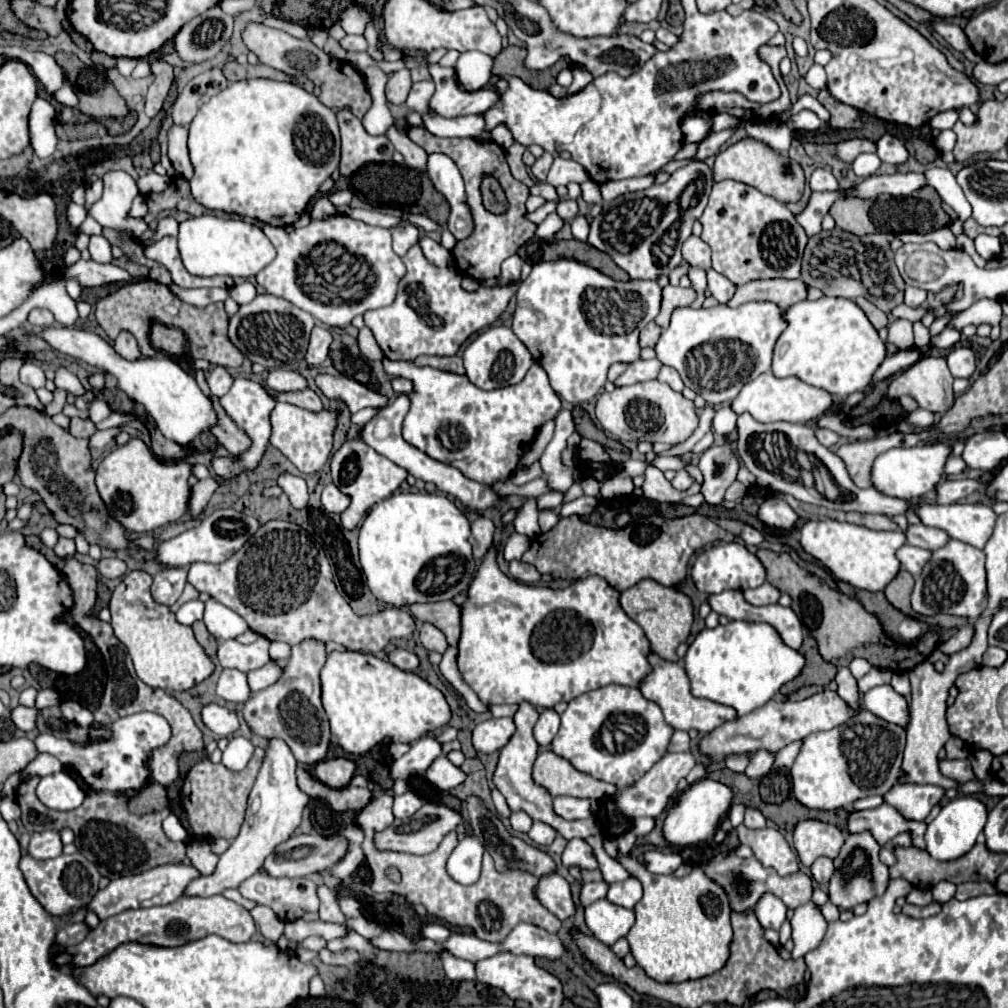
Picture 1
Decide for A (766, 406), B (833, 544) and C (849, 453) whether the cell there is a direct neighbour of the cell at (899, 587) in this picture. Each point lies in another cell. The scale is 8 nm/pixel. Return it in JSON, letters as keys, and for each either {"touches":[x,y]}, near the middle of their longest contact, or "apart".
{"A":"apart","B":{"touches":[891,579]},"C":"apart"}

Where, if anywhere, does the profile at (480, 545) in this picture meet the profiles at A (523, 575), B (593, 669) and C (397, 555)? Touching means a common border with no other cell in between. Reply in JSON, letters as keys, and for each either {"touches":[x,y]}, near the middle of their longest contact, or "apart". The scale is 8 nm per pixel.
{"A":"apart","B":{"touches":[486,553]},"C":{"touches":[470,543]}}

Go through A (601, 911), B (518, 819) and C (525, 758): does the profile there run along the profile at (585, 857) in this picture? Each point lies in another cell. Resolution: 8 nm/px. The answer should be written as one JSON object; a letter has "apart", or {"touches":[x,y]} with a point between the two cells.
{"A":"apart","B":"apart","C":{"touches":[577,837]}}

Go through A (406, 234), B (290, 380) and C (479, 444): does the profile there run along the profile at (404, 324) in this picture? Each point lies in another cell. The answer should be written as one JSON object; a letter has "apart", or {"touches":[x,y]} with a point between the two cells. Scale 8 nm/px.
{"A":{"touches":[409,249]},"B":"apart","C":{"touches":[397,360]}}

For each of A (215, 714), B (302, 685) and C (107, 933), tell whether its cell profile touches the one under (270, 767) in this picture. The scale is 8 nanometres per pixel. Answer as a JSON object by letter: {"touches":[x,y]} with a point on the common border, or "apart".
{"A":"apart","B":{"touches":[288,746]},"C":{"touches":[201,896]}}

